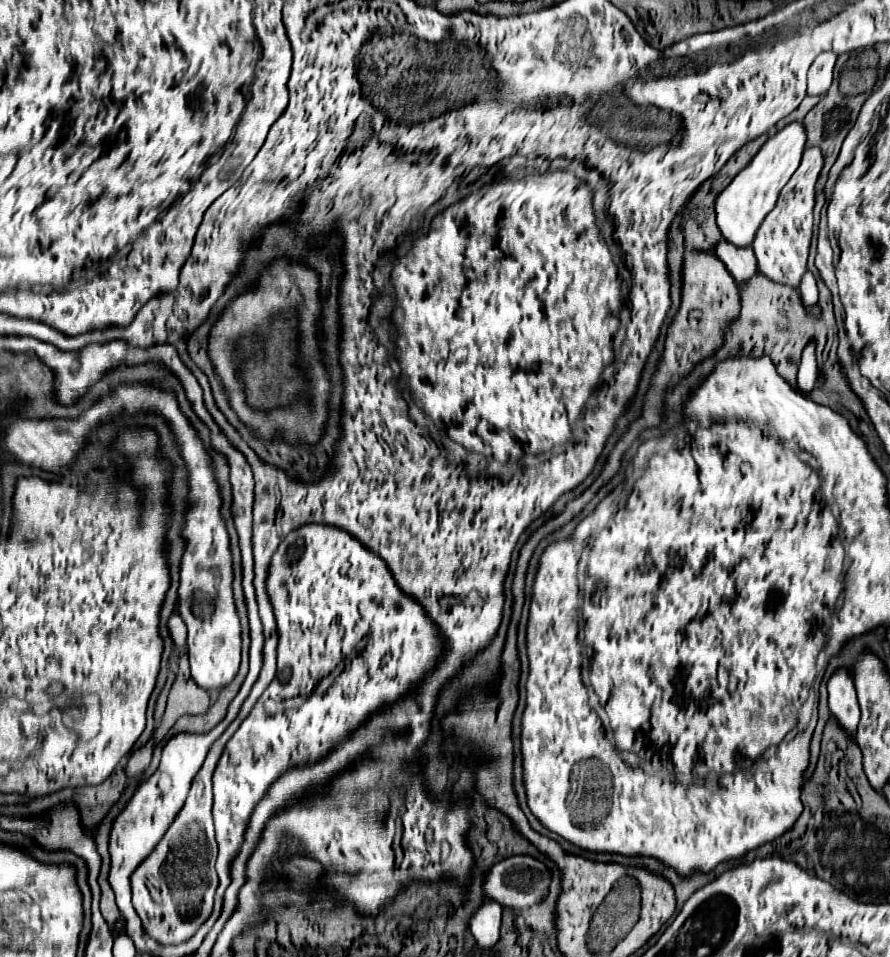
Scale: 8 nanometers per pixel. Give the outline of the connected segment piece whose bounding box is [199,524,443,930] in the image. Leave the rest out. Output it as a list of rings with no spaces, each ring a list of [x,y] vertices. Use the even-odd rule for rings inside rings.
[[[309,524],[287,534],[269,562],[269,582],[265,582],[265,588],[269,590],[269,602],[273,602],[279,634],[277,674],[257,700],[251,714],[227,742],[219,766],[213,774],[213,818],[219,844],[219,888],[215,892],[213,912],[199,926],[199,930],[209,930],[219,916],[223,894],[231,882],[231,860],[243,842],[251,812],[265,796],[267,788],[287,770],[295,768],[295,764],[303,764],[303,760],[309,764],[317,762],[329,752],[331,746],[345,740],[347,734],[351,734],[383,704],[395,702],[397,698],[409,694],[413,686],[417,686],[419,680],[433,670],[435,660],[443,650],[443,640],[437,626],[423,614],[423,608],[413,598],[405,596],[399,590],[385,562],[361,546],[353,536],[339,532],[333,526]],[[265,702],[281,702],[281,712],[267,714],[263,708]]]

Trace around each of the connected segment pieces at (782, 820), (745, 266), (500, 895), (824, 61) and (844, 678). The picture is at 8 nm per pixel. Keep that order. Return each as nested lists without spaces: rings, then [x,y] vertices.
[[[581,524],[575,534],[571,538],[565,538],[565,540],[557,540],[557,542],[551,542],[541,558],[539,558],[539,566],[537,566],[537,574],[535,574],[535,584],[533,584],[533,594],[531,594],[531,604],[529,604],[529,620],[527,620],[527,658],[529,658],[529,676],[527,676],[527,682],[525,682],[525,712],[523,712],[523,718],[521,718],[521,756],[523,756],[523,786],[525,786],[525,794],[527,794],[527,806],[529,810],[533,812],[533,816],[545,826],[549,828],[551,832],[561,832],[561,836],[579,846],[581,850],[589,850],[589,852],[605,852],[605,854],[627,854],[627,856],[647,856],[647,858],[655,858],[659,860],[663,866],[671,866],[677,870],[677,874],[681,878],[689,878],[696,872],[708,873],[711,872],[717,864],[721,862],[727,862],[727,860],[733,860],[733,858],[741,858],[745,852],[765,844],[765,842],[771,842],[779,836],[783,836],[787,830],[793,828],[795,820],[799,818],[799,814],[803,812],[803,804],[801,804],[801,786],[803,786],[803,772],[807,770],[809,766],[809,742],[813,732],[815,730],[818,721],[818,710],[813,710],[812,719],[809,727],[801,733],[801,736],[797,736],[795,740],[791,742],[781,742],[771,754],[765,754],[759,762],[757,762],[757,768],[751,766],[751,770],[741,770],[741,772],[735,772],[731,774],[729,778],[725,778],[725,784],[723,788],[719,788],[717,782],[713,784],[695,784],[695,786],[681,786],[679,782],[675,782],[673,778],[667,778],[665,782],[655,776],[655,774],[645,774],[643,770],[633,770],[629,768],[623,760],[621,760],[621,754],[617,748],[613,748],[607,738],[605,738],[605,732],[599,724],[599,718],[597,714],[593,714],[587,706],[587,688],[583,686],[581,682],[581,676],[579,676],[579,662],[581,662],[581,652],[583,652],[583,646],[577,642],[577,612],[581,608],[581,602],[583,602],[583,588],[577,580],[577,566],[579,566],[579,558],[581,558],[581,552],[583,552],[583,542],[589,538],[589,532],[591,532],[591,524]]]
[[[717,242],[715,246],[717,258],[725,264],[729,274],[733,274],[735,282],[749,280],[757,272],[757,260],[751,246],[735,246],[731,242]]]
[[[511,856],[497,862],[485,876],[483,894],[507,908],[527,908],[541,902],[551,886],[551,874],[543,862],[531,856]]]
[[[823,52],[813,60],[807,72],[808,95],[820,96],[827,92],[833,82],[835,60],[837,60],[837,54],[833,52]]]
[[[839,670],[829,680],[827,688],[829,688],[829,708],[833,718],[845,730],[845,734],[853,738],[859,722],[859,704],[851,674],[847,670]]]

